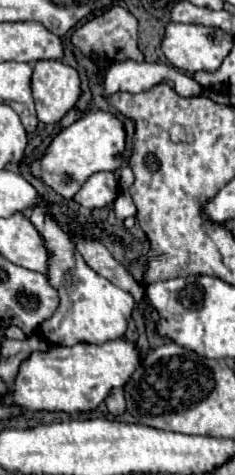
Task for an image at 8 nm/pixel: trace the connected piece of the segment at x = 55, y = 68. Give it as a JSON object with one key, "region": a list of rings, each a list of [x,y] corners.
{"region":[[[42,60],[32,68],[32,96],[38,120],[58,122],[80,96],[78,72],[58,60]]]}

